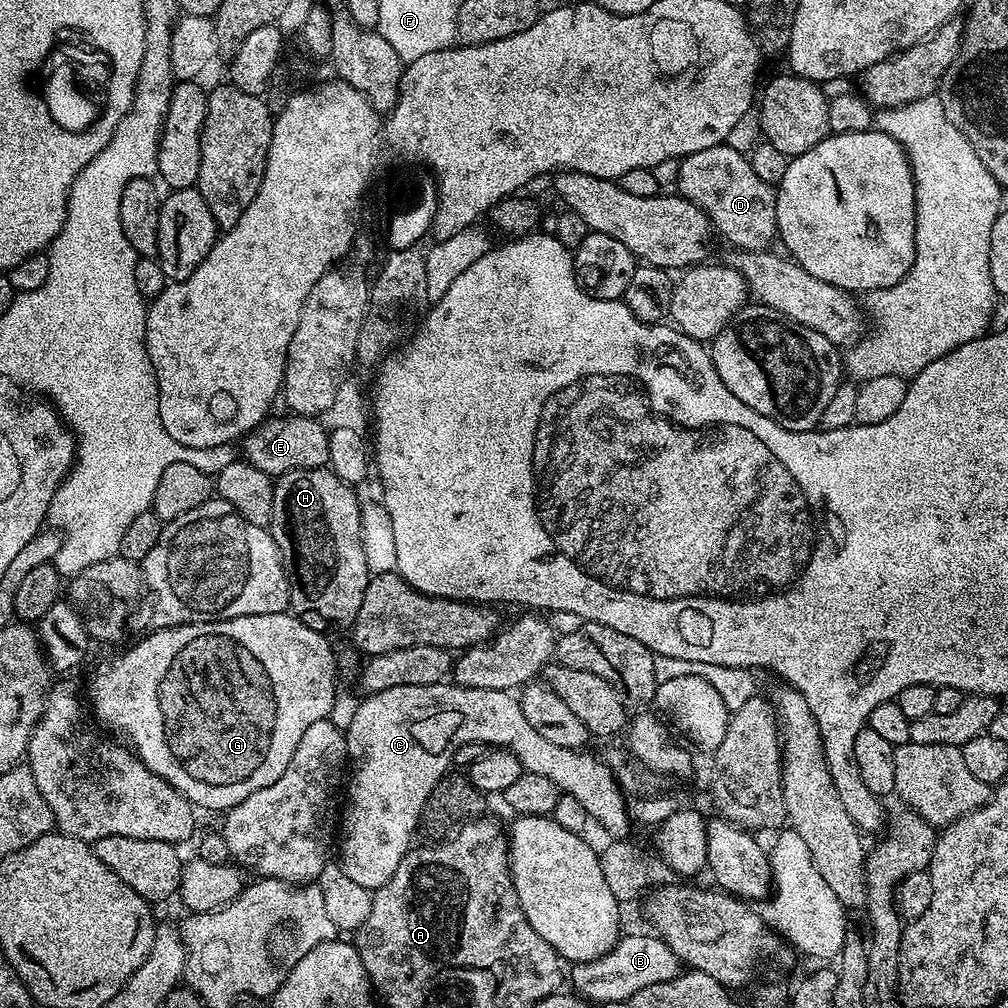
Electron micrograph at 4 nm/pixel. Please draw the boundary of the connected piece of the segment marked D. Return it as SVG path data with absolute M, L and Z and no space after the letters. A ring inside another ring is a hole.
M726 142L712 146L707 150L696 151L679 161L678 174L674 183L679 195L694 202L708 216L715 233L732 244L739 251L767 251L777 237L777 212L775 187L762 181L752 166L751 159L745 154L730 147Z

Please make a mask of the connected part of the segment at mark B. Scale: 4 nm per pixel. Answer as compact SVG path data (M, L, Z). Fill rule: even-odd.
M624 934L605 956L600 956L597 960L587 960L584 964L576 964L573 969L571 987L585 1001L597 1000L600 1006L606 1006L610 1002L630 998L638 990L646 990L646 986L654 986L658 982L666 982L679 976L682 965L674 950L670 950L670 946L666 946L666 942L659 936Z

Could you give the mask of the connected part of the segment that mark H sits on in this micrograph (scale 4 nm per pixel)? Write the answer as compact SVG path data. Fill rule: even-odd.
M327 466L290 470L274 480L274 514L270 531L288 575L290 612L316 632L331 634L335 628L351 629L366 594L370 573L359 528L362 500L356 497L356 492L353 485L342 482L342 478L334 475Z

